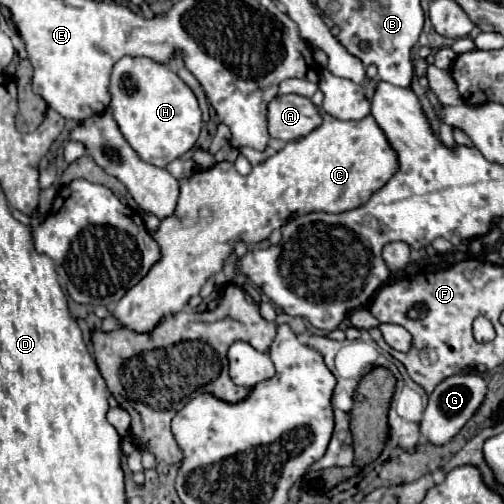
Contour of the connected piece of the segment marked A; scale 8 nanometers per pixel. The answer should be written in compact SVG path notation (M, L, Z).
M277 96L269 104L269 134L285 142L307 136L321 124L321 110L305 96Z

